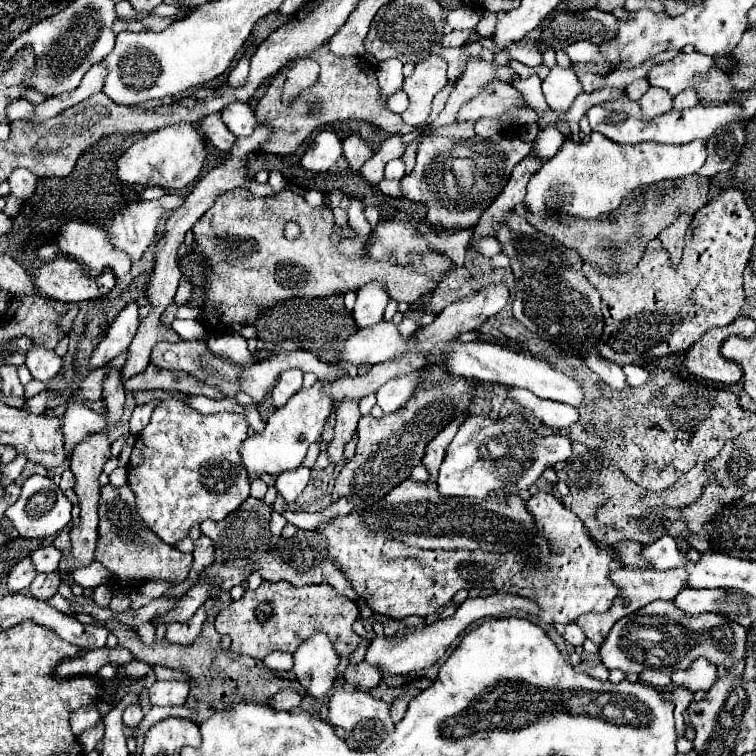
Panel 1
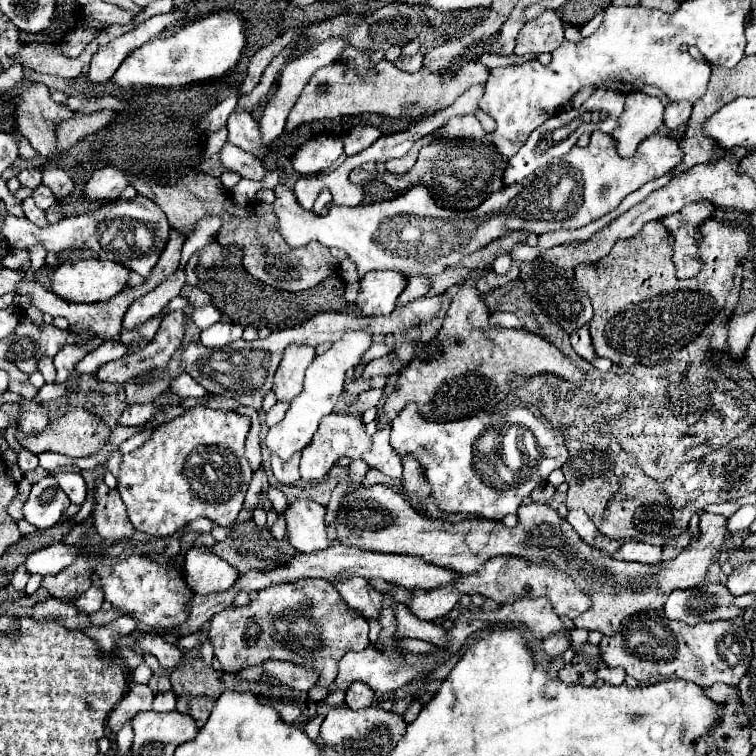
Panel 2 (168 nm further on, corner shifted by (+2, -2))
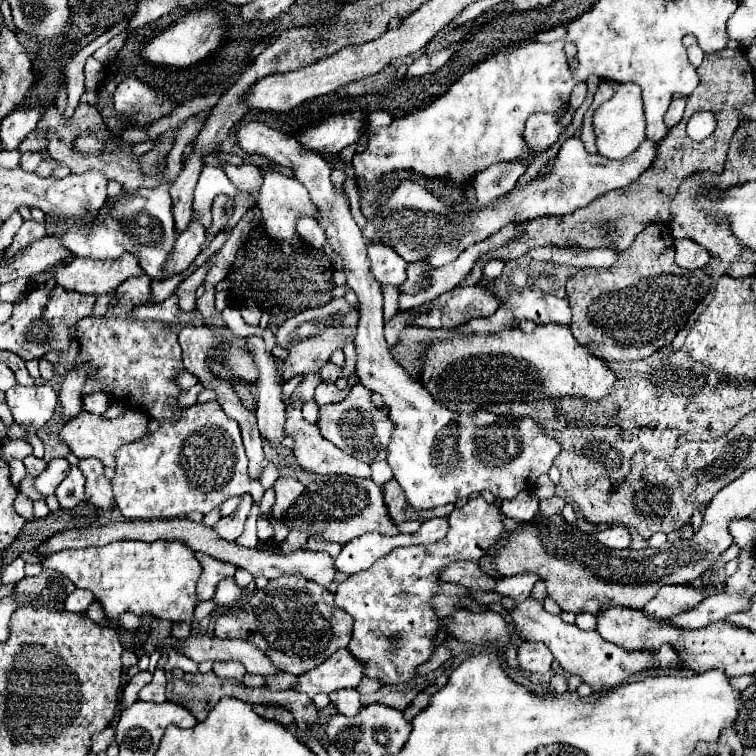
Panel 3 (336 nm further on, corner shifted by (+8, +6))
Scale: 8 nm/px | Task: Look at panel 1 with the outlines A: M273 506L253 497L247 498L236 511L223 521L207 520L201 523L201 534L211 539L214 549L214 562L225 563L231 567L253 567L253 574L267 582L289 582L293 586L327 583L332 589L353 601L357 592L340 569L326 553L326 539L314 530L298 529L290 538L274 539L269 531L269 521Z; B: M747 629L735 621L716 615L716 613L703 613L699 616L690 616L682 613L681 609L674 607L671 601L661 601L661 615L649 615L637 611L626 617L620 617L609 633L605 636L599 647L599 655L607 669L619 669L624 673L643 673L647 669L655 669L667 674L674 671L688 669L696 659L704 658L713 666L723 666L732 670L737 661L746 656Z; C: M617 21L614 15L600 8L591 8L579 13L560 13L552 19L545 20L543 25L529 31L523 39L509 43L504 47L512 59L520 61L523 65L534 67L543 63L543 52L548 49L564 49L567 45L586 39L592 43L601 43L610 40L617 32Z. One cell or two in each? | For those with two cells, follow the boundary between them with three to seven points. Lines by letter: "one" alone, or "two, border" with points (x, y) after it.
A: one
B: one
C: two, border (542, 25), (541, 41), (538, 44), (542, 52)

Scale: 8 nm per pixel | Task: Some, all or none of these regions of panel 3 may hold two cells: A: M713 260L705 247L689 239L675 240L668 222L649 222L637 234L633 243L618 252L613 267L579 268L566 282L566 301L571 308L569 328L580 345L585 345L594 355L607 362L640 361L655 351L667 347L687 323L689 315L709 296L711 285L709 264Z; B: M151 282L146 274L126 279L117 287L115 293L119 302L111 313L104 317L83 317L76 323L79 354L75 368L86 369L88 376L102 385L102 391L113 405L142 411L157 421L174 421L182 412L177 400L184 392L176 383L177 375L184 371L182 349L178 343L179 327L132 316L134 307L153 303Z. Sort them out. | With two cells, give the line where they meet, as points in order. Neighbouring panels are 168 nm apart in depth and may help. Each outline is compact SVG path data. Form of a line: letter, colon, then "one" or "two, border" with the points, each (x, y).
A: two, border (676, 240), (673, 243), (673, 257), (681, 267), (687, 269), (708, 267)
B: one

